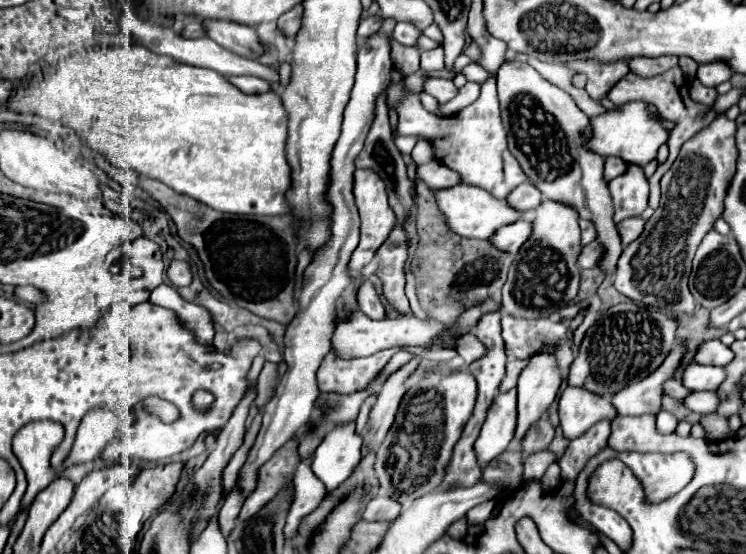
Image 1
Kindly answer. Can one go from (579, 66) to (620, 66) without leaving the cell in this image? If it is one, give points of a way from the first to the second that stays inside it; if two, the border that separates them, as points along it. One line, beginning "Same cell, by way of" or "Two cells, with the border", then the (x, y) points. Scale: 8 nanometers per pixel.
Same cell, by way of (592, 75), (601, 80)

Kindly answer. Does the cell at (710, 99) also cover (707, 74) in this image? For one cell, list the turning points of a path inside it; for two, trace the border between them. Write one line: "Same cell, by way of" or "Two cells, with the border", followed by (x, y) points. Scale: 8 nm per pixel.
Two cells, with the border (695, 78), (698, 78), (698, 81), (700, 81), (700, 83), (702, 83), (702, 85), (705, 85), (706, 87), (716, 88)

